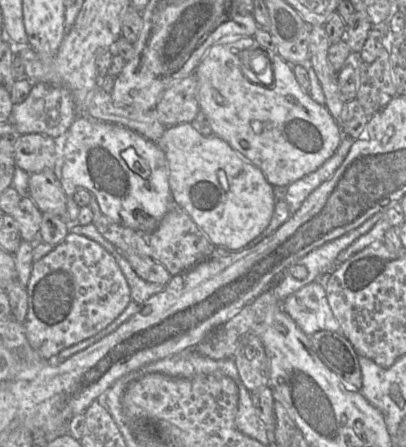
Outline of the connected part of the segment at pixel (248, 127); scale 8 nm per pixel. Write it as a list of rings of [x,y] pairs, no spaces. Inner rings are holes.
[[[244,37],[233,42],[213,45],[196,67],[194,74],[199,85],[200,111],[205,115],[214,135],[230,145],[245,159],[257,166],[273,187],[287,188],[291,183],[315,171],[328,160],[338,148],[343,137],[324,105],[315,102],[296,80],[293,66],[283,60],[276,50],[259,45],[253,37]],[[264,54],[270,61],[273,72],[271,85],[253,83],[241,71],[243,56]]]

